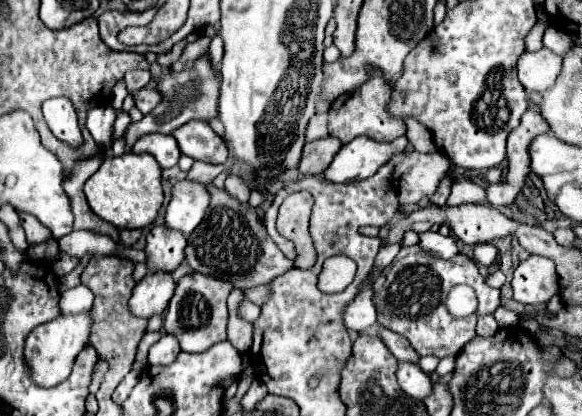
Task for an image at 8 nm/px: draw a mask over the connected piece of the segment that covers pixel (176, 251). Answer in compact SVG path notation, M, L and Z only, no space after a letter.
M154 226L146 236L146 266L150 270L168 270L180 266L184 260L186 238L180 230L172 230L168 226Z

